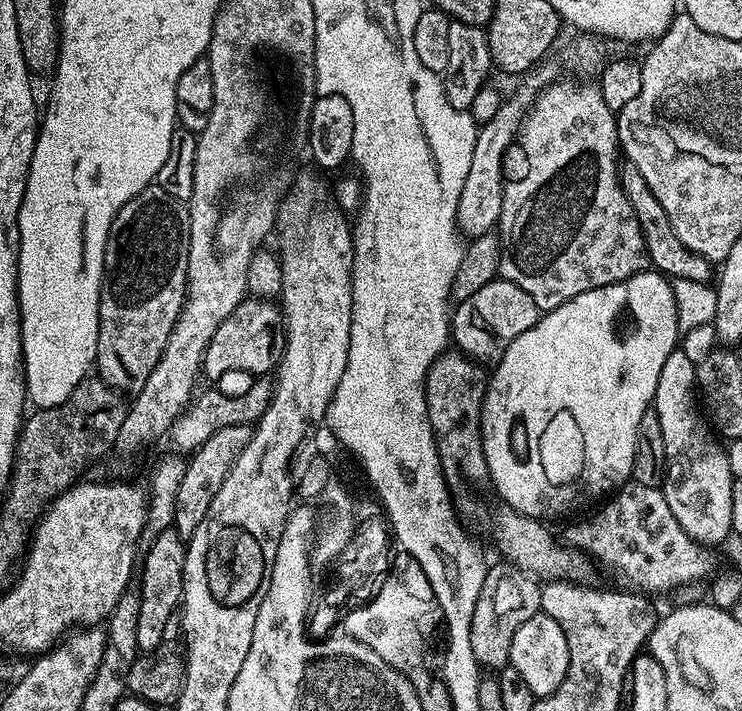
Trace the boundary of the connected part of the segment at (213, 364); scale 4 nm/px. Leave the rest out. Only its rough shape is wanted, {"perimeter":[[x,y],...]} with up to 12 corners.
{"perimeter":[[245,298],[204,351],[203,375],[271,373],[286,325],[272,300]]}

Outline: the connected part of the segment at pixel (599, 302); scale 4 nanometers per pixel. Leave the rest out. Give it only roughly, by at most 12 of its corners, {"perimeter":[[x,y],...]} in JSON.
{"perimeter":[[655,270],[491,369],[488,479],[548,518],[632,480],[681,336]]}

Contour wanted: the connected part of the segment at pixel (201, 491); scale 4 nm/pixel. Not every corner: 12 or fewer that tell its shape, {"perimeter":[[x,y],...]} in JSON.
{"perimeter":[[251,424],[226,426],[191,453],[172,519],[198,530],[242,450]]}

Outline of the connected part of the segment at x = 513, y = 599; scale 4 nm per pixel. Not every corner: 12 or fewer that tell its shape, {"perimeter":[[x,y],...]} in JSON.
{"perimeter":[[518,566],[487,569],[468,648],[481,669],[509,667],[541,585]]}

